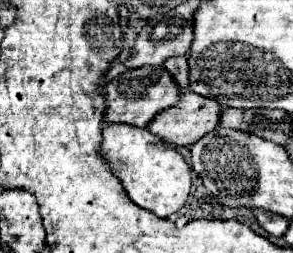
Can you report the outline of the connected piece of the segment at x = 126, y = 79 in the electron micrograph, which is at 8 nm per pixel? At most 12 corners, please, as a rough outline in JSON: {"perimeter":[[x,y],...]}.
{"perimeter":[[162,66],[106,82],[106,122],[146,128],[180,102]]}

